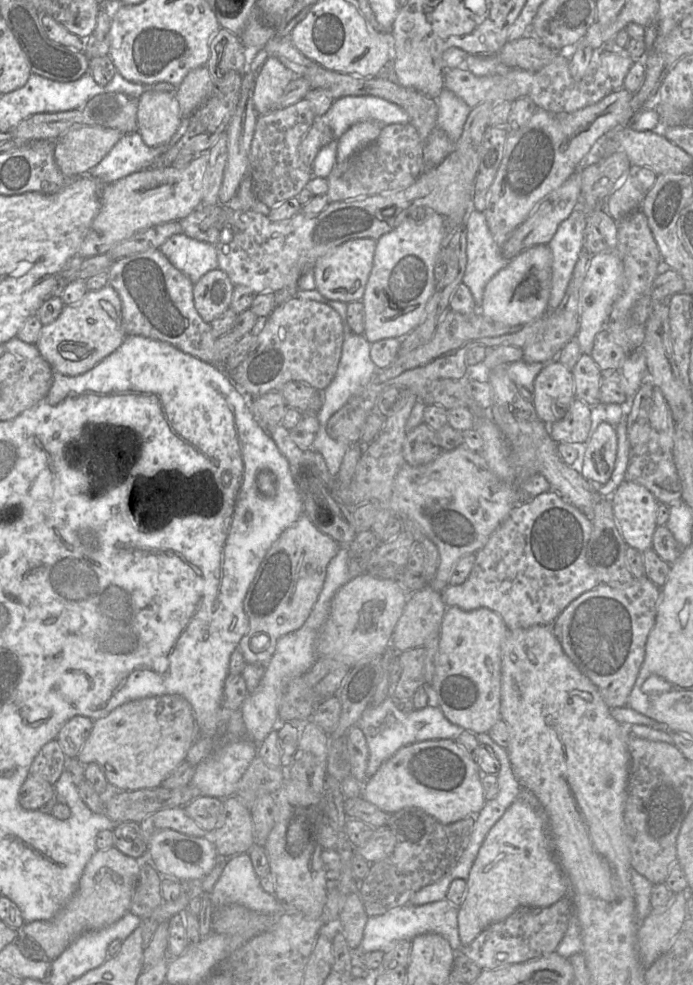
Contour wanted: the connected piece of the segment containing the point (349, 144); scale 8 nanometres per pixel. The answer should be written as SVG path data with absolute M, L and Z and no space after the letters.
M362 121L351 126L339 139L337 162L341 163L374 142L383 124L375 121Z

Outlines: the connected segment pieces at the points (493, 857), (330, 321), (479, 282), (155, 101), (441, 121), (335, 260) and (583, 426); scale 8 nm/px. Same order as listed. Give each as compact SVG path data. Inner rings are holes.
M515 799L506 809L502 817L495 823L486 835L476 859L472 865L469 876L466 879L467 890L464 900L458 908L458 932L462 946L470 944L486 927L490 924L501 921L511 915L519 907L549 907L564 897L568 897L568 887L566 881L552 858L547 836L547 824L544 815L539 815L532 807L521 799Z
M295 297L289 298L283 304L277 306L273 312L264 320L264 325L262 328L256 333L256 340L251 348L249 354L245 357L245 359L233 370L226 371L229 373L227 377L233 382L233 384L242 391L243 394L250 395L252 397L257 397L262 394L265 394L270 391L279 391L280 388L289 381L301 381L309 384L310 386L314 387L319 391L323 391L333 380L338 364L341 357L342 352L342 345L344 341L344 329L343 329L343 322L340 315L329 305L316 302L312 300L301 300Z
M471 212L466 229L467 264L462 281L480 307L488 282L508 265L509 260L502 256L501 246L494 240L484 212Z
M148 91L139 98L137 131L149 147L167 143L177 131L182 118L179 103L171 92Z
M445 87L440 95L433 99L438 107L437 127L445 132L453 144L456 144L461 137L471 108Z
M371 238L349 240L318 258L312 268L316 290L330 300L346 304L361 301L373 266L376 241Z
M574 399L568 413L549 426L554 441L584 446L590 437L591 409L592 407L582 400Z

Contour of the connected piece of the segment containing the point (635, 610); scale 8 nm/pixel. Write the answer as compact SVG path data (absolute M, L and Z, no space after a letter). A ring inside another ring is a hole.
M646 576L634 577L624 585L598 584L573 600L552 623L552 631L565 654L591 682L597 686L609 708L627 706L645 657L647 637L654 626L660 588Z

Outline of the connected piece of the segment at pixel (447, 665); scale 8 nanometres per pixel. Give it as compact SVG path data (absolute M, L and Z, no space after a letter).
M449 606L444 613L439 636L438 656L430 685L430 697L452 723L474 734L487 733L501 719L501 647L509 629L494 611L478 608L465 611Z

